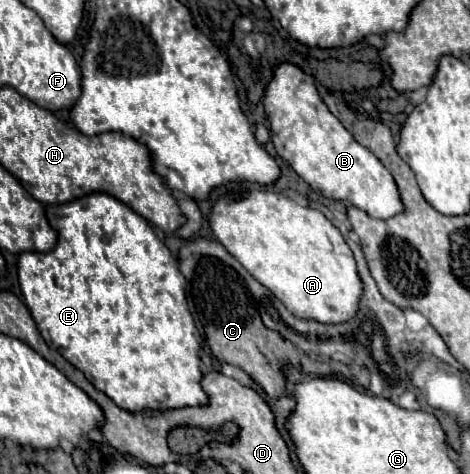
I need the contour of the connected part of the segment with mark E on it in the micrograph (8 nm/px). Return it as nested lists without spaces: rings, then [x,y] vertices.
[[[89,193],[83,199],[69,201],[67,205],[47,205],[47,219],[51,227],[57,231],[57,245],[49,253],[21,253],[17,259],[17,275],[19,275],[19,287],[23,291],[23,300],[28,311],[33,317],[41,337],[45,343],[59,351],[73,367],[83,371],[83,375],[109,399],[113,399],[121,409],[127,411],[143,411],[143,409],[179,409],[187,405],[205,405],[207,395],[201,389],[201,369],[199,369],[199,347],[201,347],[201,335],[195,329],[193,317],[189,313],[187,301],[185,301],[185,277],[181,275],[175,257],[165,247],[165,243],[155,235],[155,231],[149,227],[149,223],[137,215],[131,207],[121,203],[119,199],[107,195],[107,193]]]

